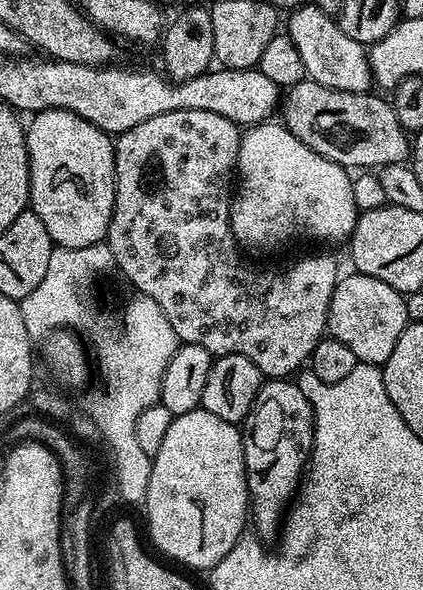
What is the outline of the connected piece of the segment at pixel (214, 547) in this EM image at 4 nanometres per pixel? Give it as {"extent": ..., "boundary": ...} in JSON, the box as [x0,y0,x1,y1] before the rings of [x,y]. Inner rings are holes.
{"extent":[144,408,250,572],"boundary":[[[201,408],[177,415],[172,428],[168,428],[164,435],[160,452],[152,455],[151,479],[144,509],[151,540],[168,557],[175,558],[179,567],[191,566],[203,572],[213,570],[220,560],[224,560],[224,556],[228,556],[228,552],[232,552],[232,548],[244,536],[245,530],[242,529],[248,526],[250,490],[246,487],[241,429],[235,423],[220,420],[220,416],[212,416],[212,412]]]}

